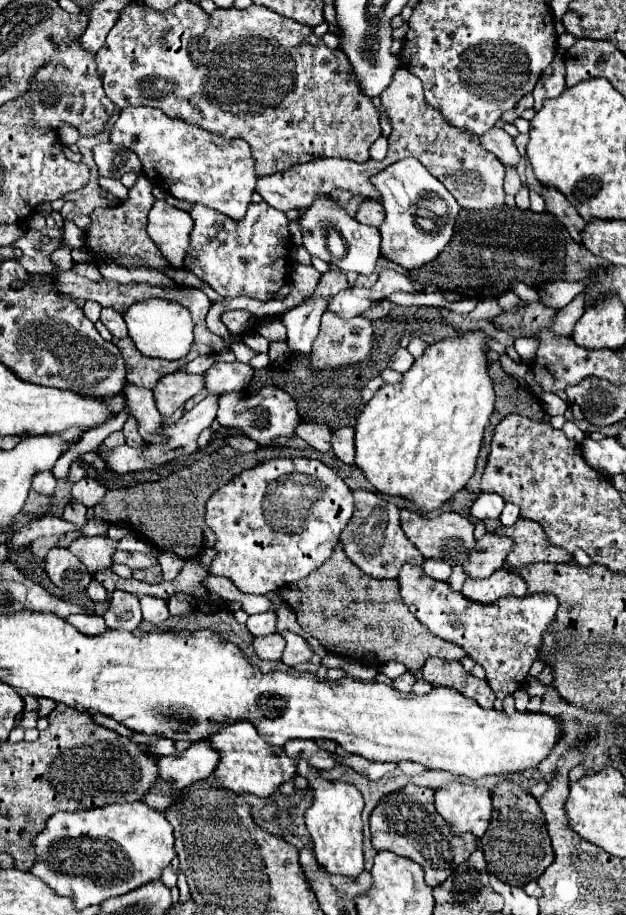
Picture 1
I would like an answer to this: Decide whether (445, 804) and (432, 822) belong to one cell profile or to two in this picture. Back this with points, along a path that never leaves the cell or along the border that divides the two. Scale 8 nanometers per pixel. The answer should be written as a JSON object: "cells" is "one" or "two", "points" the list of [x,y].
{"cells":"two","points":[[434,791],[436,811],[450,826],[451,832],[456,837],[472,834],[480,841]]}

